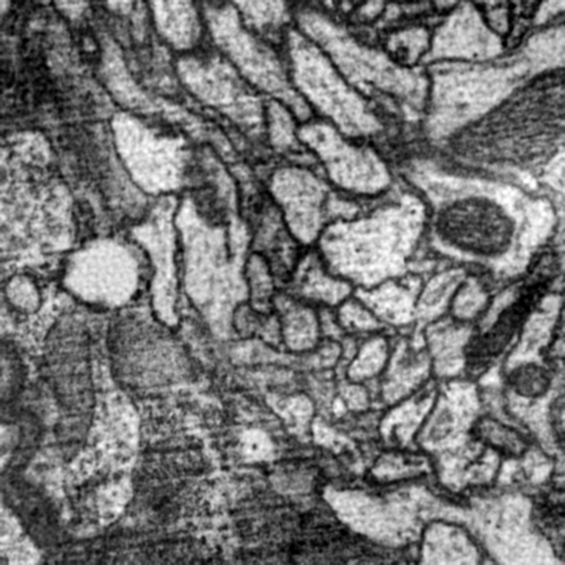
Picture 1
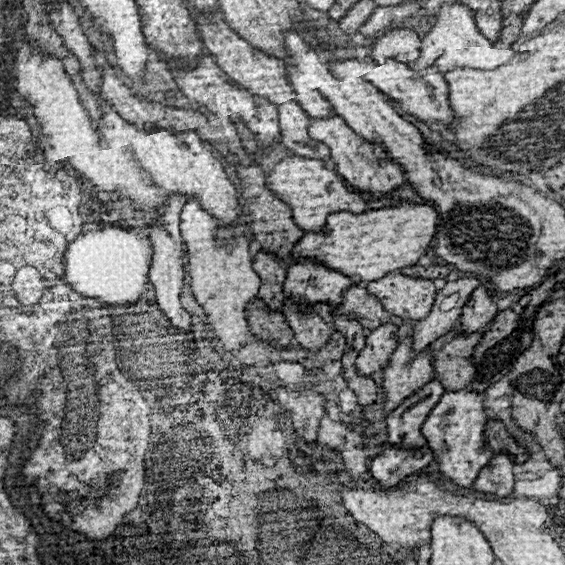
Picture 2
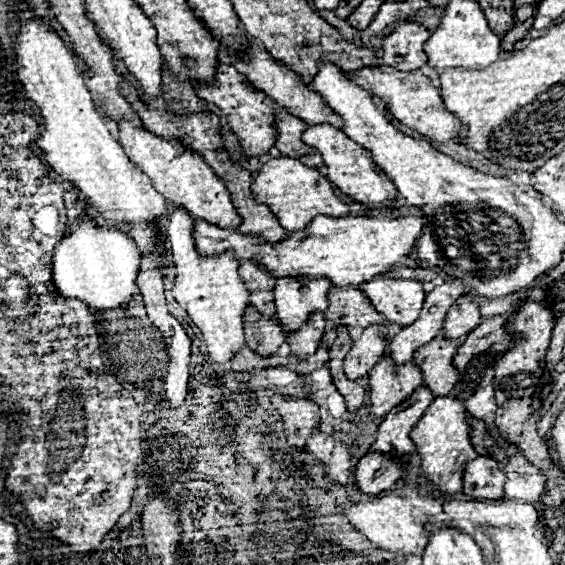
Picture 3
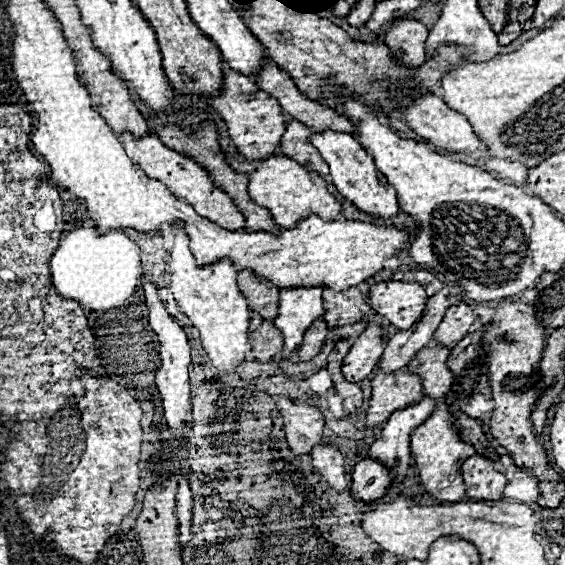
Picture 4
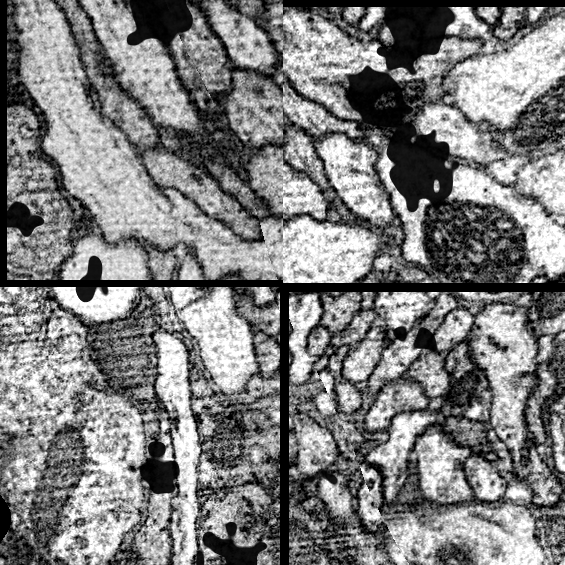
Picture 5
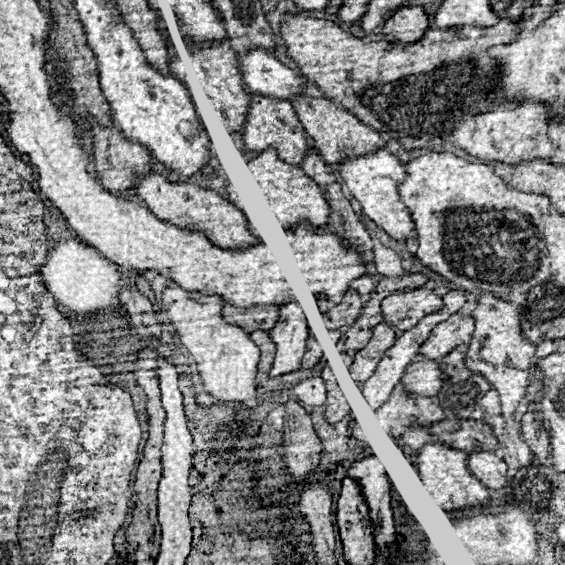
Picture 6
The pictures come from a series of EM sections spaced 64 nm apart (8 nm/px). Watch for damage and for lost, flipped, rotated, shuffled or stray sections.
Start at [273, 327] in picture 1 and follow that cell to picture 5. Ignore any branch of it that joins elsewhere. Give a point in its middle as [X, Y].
[269, 354]

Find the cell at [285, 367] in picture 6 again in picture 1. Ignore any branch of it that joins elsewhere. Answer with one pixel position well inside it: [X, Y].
[309, 285]

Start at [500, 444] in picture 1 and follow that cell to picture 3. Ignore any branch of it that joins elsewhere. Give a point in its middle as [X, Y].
[484, 445]

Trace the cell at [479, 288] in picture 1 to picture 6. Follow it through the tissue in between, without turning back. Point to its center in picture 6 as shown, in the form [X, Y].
[458, 331]

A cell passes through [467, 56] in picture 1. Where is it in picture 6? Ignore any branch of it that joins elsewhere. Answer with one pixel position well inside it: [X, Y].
[464, 9]

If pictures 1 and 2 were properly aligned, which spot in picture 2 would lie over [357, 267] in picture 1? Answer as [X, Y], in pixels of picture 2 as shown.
[365, 257]

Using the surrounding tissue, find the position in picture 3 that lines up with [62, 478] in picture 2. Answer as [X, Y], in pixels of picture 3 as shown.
[51, 480]

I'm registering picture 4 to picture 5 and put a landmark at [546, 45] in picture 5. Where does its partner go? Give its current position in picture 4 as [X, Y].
[550, 46]

